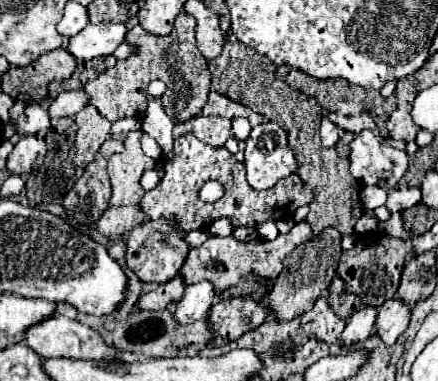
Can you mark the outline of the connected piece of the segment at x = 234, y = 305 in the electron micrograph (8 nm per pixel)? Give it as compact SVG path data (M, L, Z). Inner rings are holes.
M251 297L219 299L211 311L209 321L213 325L213 341L209 345L225 345L239 339L243 333L271 319L271 309ZM223 339L223 341L221 341Z

